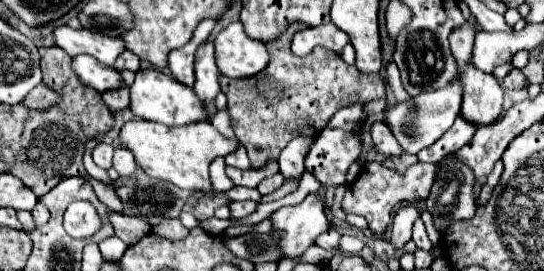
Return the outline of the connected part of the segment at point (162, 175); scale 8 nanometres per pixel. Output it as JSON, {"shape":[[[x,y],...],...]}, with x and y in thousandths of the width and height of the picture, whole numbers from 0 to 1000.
{"shape":[[[239,443],[221,480],[221,531],[246,568],[254,613],[283,657],[324,679],[342,701],[390,708],[382,613],[397,576],[415,576],[434,554],[438,524],[412,509],[386,450],[349,450],[342,465],[301,465],[272,443]]]}

